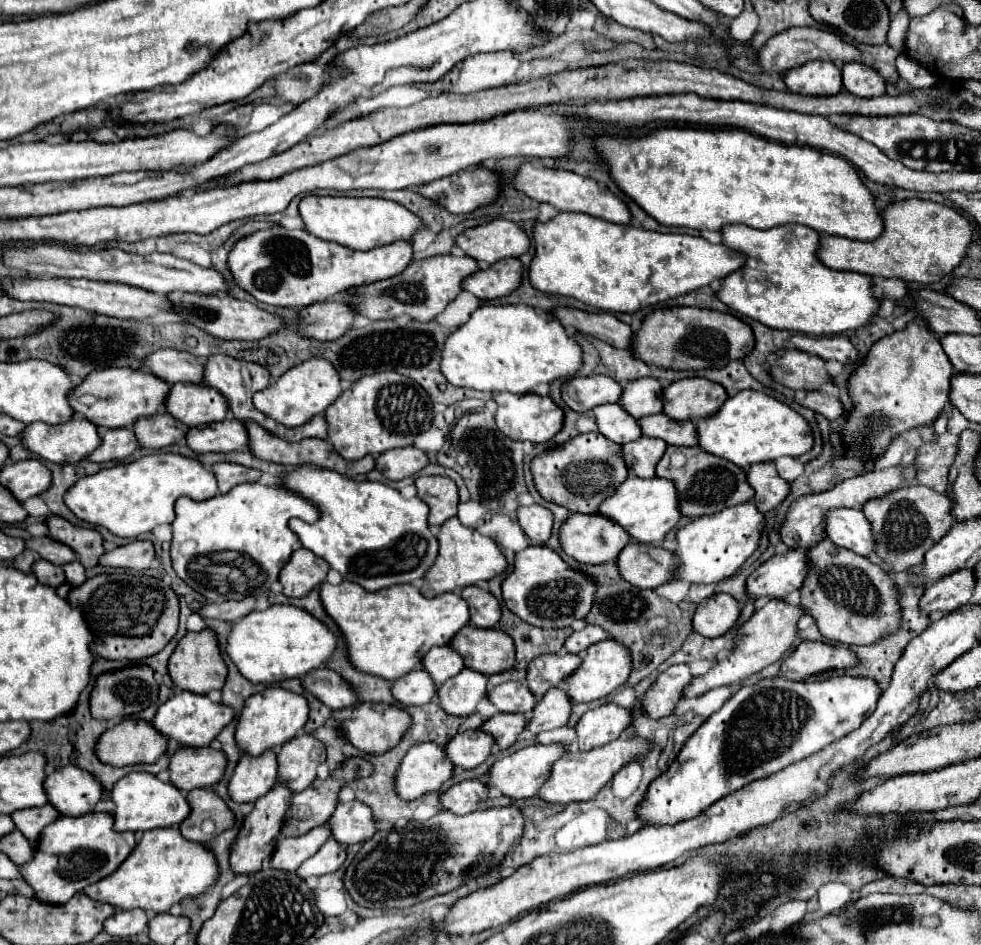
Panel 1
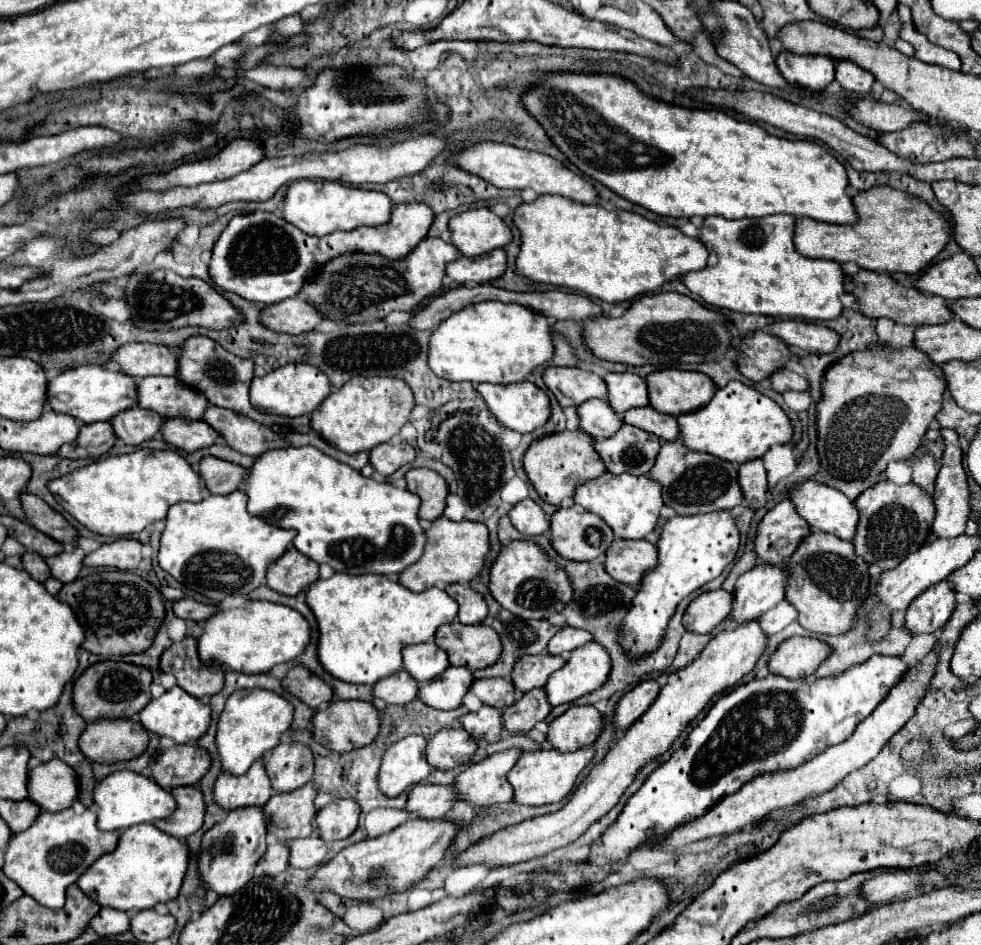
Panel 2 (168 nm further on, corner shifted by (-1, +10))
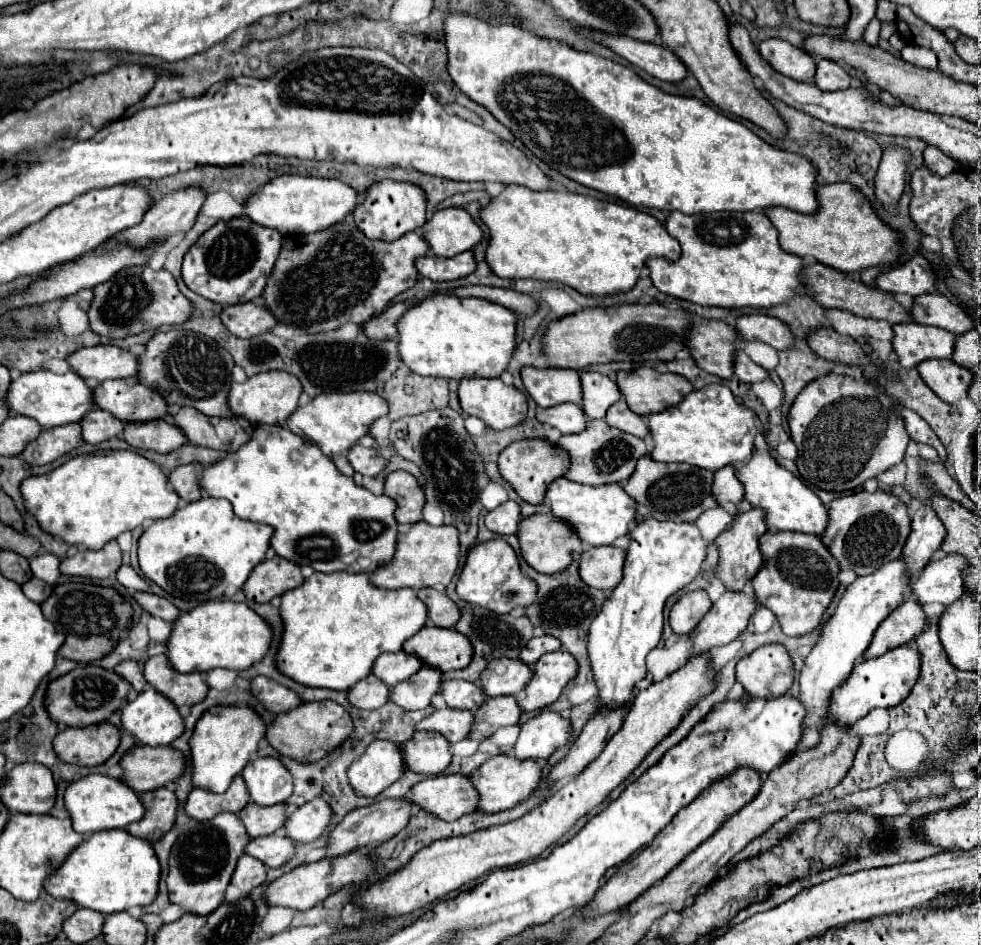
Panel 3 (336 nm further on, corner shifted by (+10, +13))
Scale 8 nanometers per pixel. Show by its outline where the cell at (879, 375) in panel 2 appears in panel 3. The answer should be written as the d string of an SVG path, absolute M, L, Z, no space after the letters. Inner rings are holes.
M826 374L810 382L790 406L788 426L798 448L800 476L822 490L856 490L866 480L904 460L910 442L902 418L892 408L894 400L866 380Z

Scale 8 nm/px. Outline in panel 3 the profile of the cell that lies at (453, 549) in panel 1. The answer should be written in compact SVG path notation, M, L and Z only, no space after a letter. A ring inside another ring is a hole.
M416 522L410 526L408 532L398 536L396 554L388 566L374 570L370 574L370 582L380 588L446 588L458 568L460 558L460 544L458 544L458 530L454 526L430 526L426 522Z

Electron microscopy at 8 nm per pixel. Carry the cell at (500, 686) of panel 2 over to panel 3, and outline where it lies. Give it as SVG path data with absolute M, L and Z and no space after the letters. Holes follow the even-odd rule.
M446 680L446 682L442 682L438 694L444 696L448 708L456 708L456 710L472 710L474 712L486 700L480 686L466 682L466 680Z

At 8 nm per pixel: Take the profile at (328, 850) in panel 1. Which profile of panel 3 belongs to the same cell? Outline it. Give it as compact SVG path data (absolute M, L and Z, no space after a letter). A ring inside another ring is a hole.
M272 834L272 836L260 836L248 842L244 854L258 858L268 868L280 868L294 856L294 846L290 838L284 838L284 834Z

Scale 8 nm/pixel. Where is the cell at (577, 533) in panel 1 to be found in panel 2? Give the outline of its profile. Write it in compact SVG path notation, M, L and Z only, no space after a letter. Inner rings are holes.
M571 505L571 507L561 507L553 513L551 517L551 545L553 549L573 561L591 561L591 559L601 559L605 557L607 549L613 543L613 533L605 521L599 521L595 513L587 513L581 505Z

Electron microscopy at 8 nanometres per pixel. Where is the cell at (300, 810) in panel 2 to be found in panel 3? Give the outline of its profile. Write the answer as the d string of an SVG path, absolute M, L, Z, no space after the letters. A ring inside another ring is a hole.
M250 802L244 810L238 812L238 818L244 822L248 836L258 838L280 830L286 822L286 812L284 812L284 804L256 806L254 802Z

